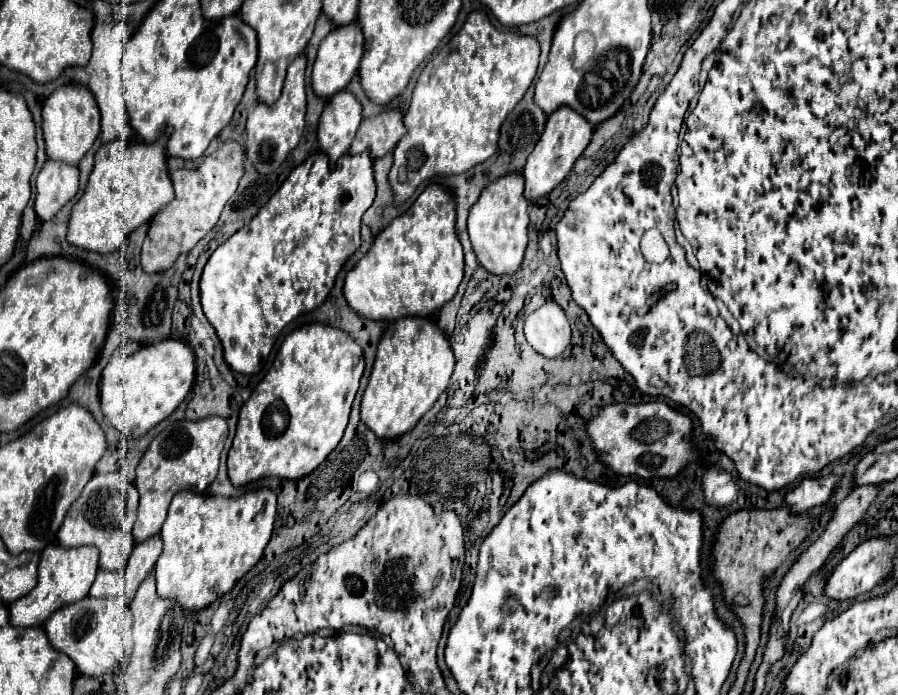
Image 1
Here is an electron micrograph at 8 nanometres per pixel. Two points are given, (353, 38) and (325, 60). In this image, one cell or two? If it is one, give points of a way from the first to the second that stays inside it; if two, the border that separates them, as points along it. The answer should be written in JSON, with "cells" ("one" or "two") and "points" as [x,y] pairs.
{"cells":"one","points":[[342,46]]}

